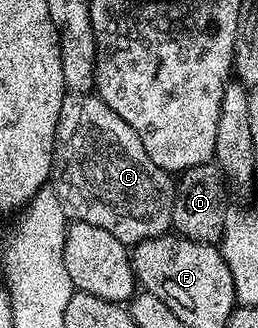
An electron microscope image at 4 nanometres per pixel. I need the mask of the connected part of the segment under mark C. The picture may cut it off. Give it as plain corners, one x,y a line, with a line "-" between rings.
94,92
63,95
55,133
53,185
68,220
97,224
124,244
160,238
172,229
176,179
149,160
141,136

